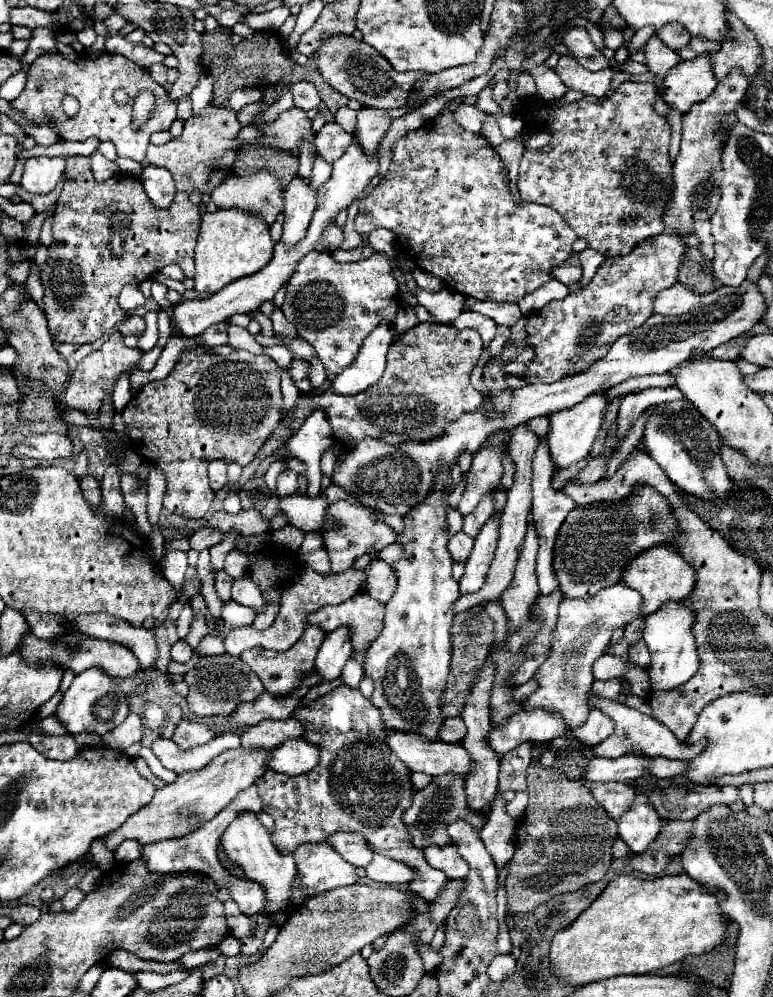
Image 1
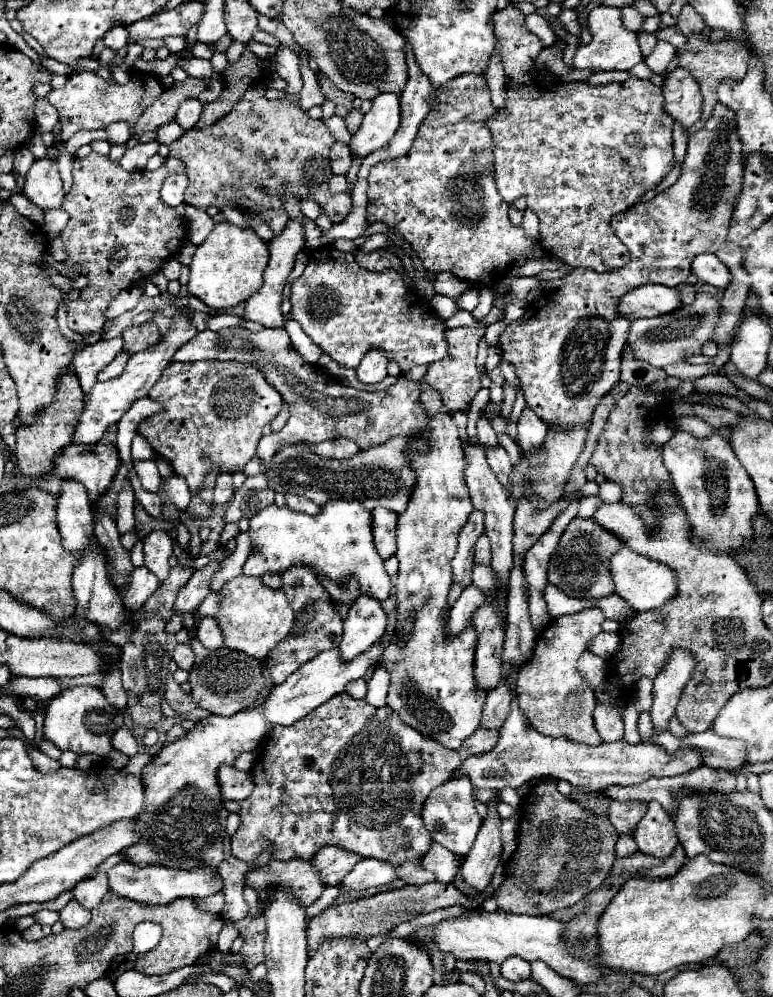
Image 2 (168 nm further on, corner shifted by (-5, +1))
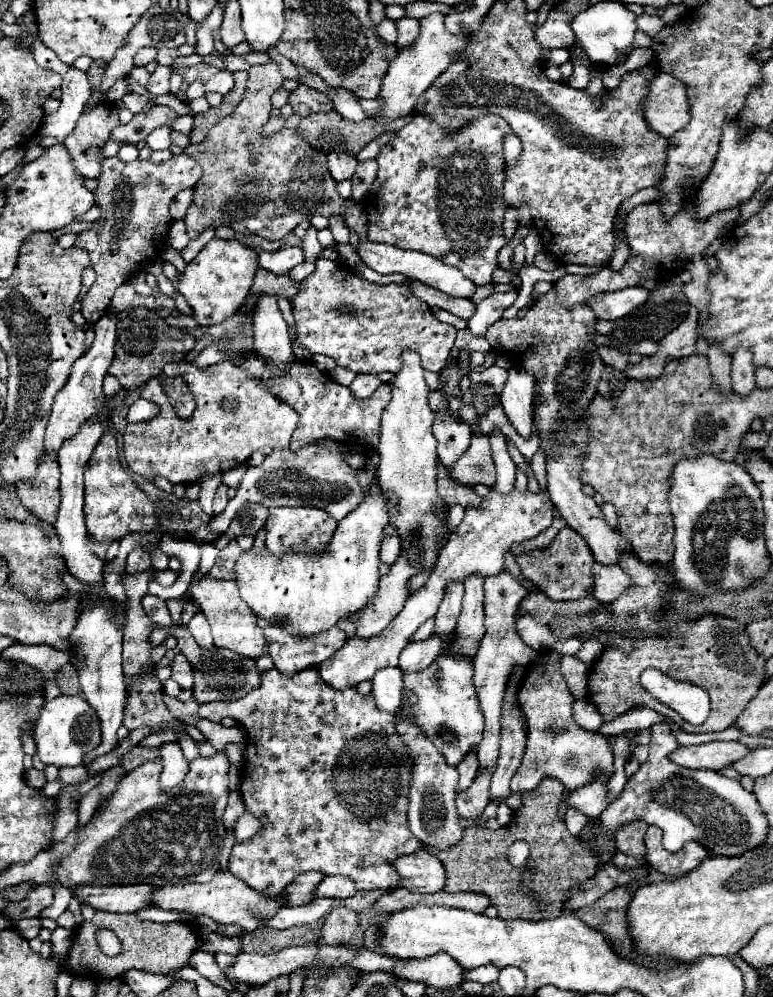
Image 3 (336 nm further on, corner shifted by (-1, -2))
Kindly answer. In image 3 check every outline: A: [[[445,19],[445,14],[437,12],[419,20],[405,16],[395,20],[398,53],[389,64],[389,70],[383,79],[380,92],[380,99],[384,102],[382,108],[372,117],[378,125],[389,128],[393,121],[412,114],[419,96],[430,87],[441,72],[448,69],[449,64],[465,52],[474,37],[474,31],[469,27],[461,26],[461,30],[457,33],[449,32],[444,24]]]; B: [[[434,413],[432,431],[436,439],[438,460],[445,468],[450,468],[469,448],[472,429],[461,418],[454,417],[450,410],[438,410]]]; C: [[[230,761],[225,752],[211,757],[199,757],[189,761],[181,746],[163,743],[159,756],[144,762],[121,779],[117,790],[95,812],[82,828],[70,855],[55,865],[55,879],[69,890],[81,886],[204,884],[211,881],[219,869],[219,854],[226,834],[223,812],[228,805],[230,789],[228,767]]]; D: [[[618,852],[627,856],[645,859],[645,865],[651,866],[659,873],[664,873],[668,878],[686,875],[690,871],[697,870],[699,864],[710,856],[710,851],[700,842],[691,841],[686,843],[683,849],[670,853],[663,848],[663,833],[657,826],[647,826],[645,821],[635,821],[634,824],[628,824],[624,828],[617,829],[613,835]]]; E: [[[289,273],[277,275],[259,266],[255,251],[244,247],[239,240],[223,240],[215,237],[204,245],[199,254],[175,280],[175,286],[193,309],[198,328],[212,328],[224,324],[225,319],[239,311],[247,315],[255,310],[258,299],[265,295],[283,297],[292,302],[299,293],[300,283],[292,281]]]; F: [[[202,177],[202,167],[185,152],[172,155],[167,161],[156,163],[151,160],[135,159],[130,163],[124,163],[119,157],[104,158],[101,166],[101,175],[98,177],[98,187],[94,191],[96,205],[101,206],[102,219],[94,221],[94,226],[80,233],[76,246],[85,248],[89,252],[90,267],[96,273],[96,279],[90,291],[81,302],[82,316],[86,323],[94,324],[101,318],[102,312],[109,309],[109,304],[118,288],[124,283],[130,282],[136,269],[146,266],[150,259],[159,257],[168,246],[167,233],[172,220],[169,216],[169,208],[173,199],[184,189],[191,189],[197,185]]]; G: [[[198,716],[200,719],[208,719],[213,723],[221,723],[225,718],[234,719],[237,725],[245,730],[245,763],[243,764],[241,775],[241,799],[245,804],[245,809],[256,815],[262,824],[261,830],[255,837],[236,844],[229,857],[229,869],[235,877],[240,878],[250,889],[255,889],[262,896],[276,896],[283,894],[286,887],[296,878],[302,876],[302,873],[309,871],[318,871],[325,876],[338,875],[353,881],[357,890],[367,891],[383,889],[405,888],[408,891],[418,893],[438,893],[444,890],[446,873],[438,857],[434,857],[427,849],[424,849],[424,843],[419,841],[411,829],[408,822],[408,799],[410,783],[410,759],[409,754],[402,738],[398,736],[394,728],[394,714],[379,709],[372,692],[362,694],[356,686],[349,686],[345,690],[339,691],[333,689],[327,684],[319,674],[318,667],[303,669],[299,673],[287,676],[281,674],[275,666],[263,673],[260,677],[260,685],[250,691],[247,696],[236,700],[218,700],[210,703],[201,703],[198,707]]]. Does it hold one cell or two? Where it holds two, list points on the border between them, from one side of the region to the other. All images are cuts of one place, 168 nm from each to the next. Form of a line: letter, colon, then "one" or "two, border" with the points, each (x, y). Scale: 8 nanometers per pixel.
A: two, border (418, 20), (418, 34), (409, 44), (398, 48)
B: one
C: two, border (158, 758), (161, 766), (158, 783), (164, 792), (182, 780), (190, 762)
D: two, border (648, 826), (643, 837), (645, 858)
E: two, border (259, 266), (254, 272), (252, 285), (238, 310)
F: one
G: two, border (423, 848), (397, 856), (391, 862), (399, 877), (397, 883), (391, 888)

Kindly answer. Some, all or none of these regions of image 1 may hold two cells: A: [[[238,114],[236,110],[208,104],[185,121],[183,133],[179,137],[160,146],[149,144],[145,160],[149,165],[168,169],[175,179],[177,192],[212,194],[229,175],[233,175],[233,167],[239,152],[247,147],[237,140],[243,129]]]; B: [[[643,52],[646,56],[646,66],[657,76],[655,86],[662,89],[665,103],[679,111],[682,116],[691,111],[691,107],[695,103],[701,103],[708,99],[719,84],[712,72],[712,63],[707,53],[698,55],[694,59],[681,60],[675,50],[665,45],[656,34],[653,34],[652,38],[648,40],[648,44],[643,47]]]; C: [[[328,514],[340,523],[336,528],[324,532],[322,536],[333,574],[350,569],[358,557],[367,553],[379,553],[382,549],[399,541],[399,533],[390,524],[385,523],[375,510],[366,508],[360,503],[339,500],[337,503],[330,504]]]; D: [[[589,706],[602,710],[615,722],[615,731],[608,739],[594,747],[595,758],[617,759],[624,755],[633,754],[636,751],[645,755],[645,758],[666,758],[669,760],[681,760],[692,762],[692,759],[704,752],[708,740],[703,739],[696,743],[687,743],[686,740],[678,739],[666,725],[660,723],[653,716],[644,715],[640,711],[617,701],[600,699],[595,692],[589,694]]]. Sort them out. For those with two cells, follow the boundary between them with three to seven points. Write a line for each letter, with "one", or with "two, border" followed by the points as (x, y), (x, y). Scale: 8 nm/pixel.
A: one
B: two, border (680, 59), (663, 76), (662, 88)
C: one
D: one

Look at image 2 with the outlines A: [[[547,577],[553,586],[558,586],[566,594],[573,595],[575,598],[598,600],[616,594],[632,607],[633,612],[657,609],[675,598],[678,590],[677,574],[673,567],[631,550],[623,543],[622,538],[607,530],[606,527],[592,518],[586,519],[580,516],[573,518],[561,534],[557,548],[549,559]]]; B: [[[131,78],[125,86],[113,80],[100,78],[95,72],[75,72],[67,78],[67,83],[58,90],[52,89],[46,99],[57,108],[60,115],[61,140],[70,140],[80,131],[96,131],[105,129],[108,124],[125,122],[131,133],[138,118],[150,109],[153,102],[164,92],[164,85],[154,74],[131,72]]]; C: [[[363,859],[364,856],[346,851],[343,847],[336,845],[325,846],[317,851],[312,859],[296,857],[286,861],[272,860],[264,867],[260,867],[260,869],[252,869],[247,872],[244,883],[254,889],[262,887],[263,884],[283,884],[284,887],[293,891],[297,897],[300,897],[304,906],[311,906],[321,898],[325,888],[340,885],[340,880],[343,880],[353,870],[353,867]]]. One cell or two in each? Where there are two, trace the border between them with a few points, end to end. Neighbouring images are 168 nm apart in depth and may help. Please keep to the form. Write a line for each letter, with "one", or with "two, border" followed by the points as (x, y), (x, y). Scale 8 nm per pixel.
A: two, border (623, 543), (612, 554), (609, 561), (609, 573), (614, 583), (614, 593)
B: one
C: two, border (312, 858), (312, 862), (320, 871), (321, 878), (327, 886)

